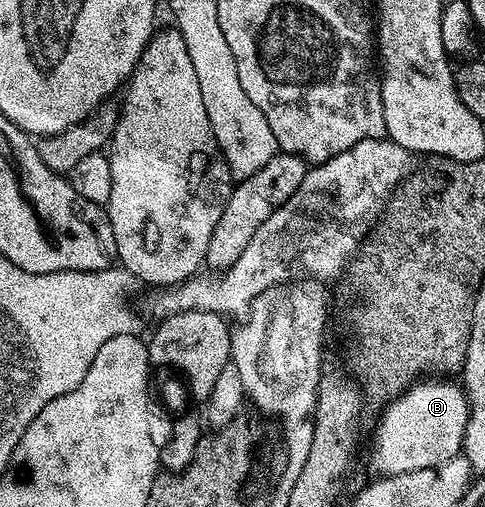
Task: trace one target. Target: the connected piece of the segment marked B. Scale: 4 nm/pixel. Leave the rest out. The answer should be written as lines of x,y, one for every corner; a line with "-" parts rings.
427,377
421,382
416,381
402,395
396,396
386,404
387,409
383,415
383,420
375,427
376,444
371,451
373,455
371,463
379,469
380,476
413,473
417,469
436,467
445,461
456,458
462,452
465,425
469,417
467,393
458,382
446,383
443,379
446,378

